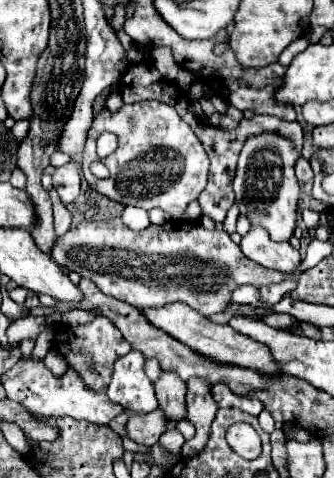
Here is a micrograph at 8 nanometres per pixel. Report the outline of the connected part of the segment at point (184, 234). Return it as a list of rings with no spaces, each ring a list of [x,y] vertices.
[[[109,218],[99,222],[85,220],[79,226],[69,228],[63,236],[55,238],[55,246],[51,248],[51,258],[59,266],[71,272],[79,272],[83,278],[93,280],[103,294],[123,300],[139,310],[159,308],[169,302],[185,302],[205,316],[223,314],[231,306],[231,294],[235,288],[243,284],[269,286],[285,280],[283,272],[267,270],[247,260],[225,230],[207,230],[201,226],[201,222],[185,222],[185,220],[169,220],[163,226],[151,224],[139,232],[127,228],[121,218]]]

